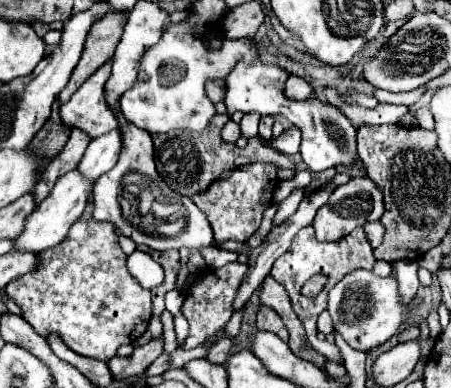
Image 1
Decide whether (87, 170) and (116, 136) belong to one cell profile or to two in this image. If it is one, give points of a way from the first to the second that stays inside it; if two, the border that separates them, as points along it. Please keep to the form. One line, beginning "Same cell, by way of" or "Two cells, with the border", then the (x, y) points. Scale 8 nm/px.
Same cell, by way of (94, 171)

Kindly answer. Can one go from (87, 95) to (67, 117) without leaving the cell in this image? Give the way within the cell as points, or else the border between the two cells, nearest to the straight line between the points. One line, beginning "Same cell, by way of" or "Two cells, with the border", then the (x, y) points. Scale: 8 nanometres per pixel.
Same cell, by way of (67, 113)

